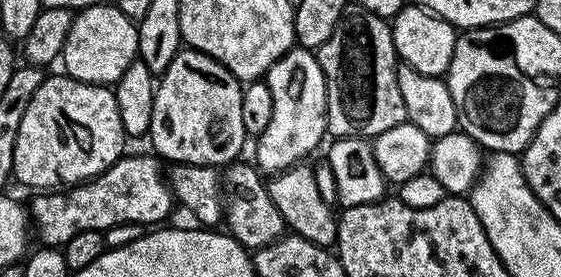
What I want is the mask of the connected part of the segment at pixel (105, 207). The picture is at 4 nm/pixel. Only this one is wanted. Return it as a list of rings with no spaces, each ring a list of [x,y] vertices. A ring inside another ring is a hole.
[[[120,156],[106,171],[79,185],[70,185],[55,191],[40,191],[30,204],[30,221],[34,233],[41,237],[48,247],[62,247],[78,231],[98,231],[103,233],[110,227],[122,223],[138,223],[145,227],[156,227],[171,215],[174,198],[165,170],[155,156]]]

